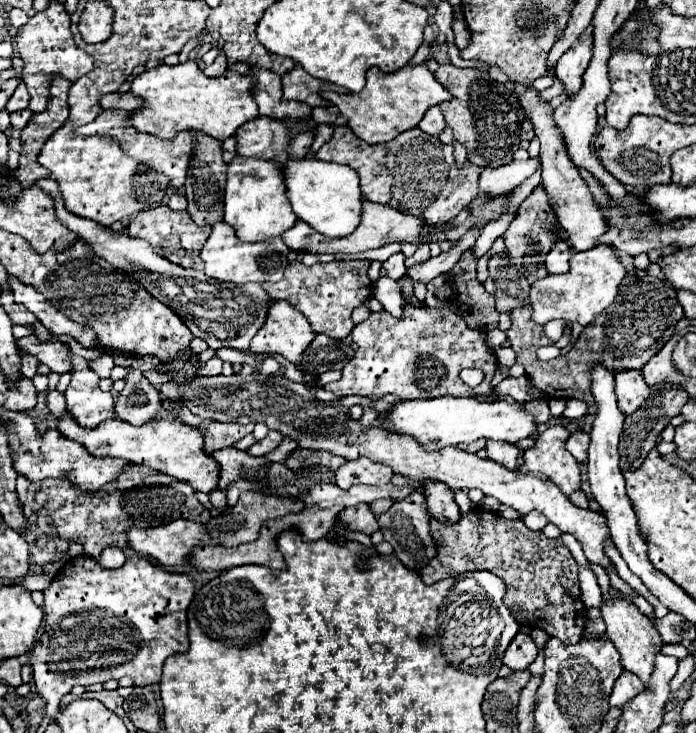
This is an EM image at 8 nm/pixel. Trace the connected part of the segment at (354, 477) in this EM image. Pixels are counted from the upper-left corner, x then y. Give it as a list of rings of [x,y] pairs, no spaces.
[[[358,458],[358,460],[350,460],[348,464],[344,464],[344,468],[336,472],[336,484],[344,490],[354,484],[384,486],[388,484],[390,476],[392,476],[392,470],[388,466],[376,464],[368,458]]]

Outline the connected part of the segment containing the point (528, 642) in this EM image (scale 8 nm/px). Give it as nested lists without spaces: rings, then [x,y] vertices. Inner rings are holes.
[[[518,632],[514,636],[514,640],[510,642],[510,646],[504,652],[502,662],[510,668],[510,670],[526,670],[538,656],[538,646],[534,644],[534,640],[530,638],[530,634]]]

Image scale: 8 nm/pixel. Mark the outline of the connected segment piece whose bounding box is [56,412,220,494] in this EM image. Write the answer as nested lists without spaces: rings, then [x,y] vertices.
[[[64,412],[62,418],[56,418],[56,430],[82,444],[92,456],[96,458],[124,458],[132,464],[148,466],[156,472],[168,474],[172,478],[180,478],[182,482],[188,482],[194,490],[200,492],[212,492],[218,486],[218,462],[204,454],[202,434],[182,422],[176,420],[150,420],[142,426],[132,426],[124,420],[112,418],[108,422],[102,422],[96,428],[84,428],[76,420],[72,420],[70,412]]]

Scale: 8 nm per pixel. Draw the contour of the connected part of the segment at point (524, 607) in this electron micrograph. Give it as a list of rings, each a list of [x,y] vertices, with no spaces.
[[[474,508],[462,514],[454,524],[444,524],[434,518],[430,520],[436,556],[420,570],[420,578],[430,584],[468,570],[490,570],[506,582],[508,592],[504,604],[516,622],[540,628],[564,644],[580,642],[588,614],[580,598],[578,564],[572,554],[560,544],[560,540],[550,540],[542,532],[528,530],[520,518],[506,520],[498,514],[498,520],[484,520],[484,512],[486,510],[482,508]]]

